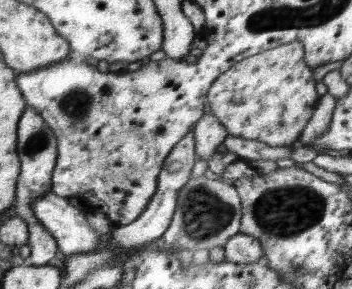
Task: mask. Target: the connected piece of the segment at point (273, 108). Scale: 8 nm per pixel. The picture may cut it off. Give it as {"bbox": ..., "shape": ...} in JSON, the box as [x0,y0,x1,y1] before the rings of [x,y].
{"bbox":[207,41,320,146],"shape":[[[301,41],[289,42],[271,50],[247,57],[221,74],[207,91],[207,109],[221,121],[231,136],[250,141],[261,141],[269,146],[298,145],[299,136],[313,116],[320,96],[317,95],[313,69],[305,62]]]}

